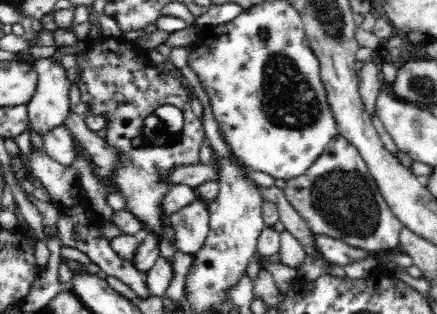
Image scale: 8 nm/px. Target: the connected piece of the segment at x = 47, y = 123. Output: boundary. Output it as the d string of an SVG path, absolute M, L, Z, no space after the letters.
M52 57L38 58L33 66L37 72L37 85L28 102L29 126L38 135L46 137L51 129L62 126L71 109L71 82L62 63Z

